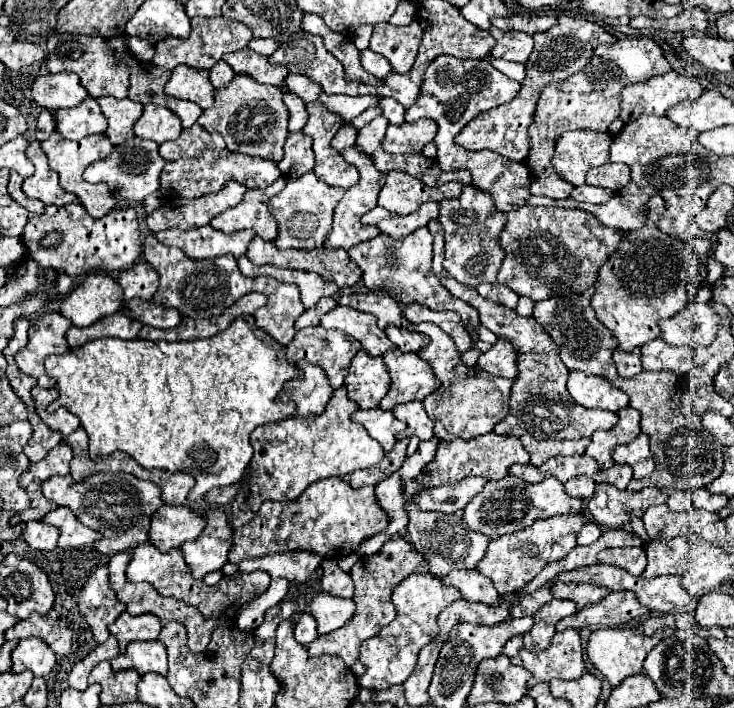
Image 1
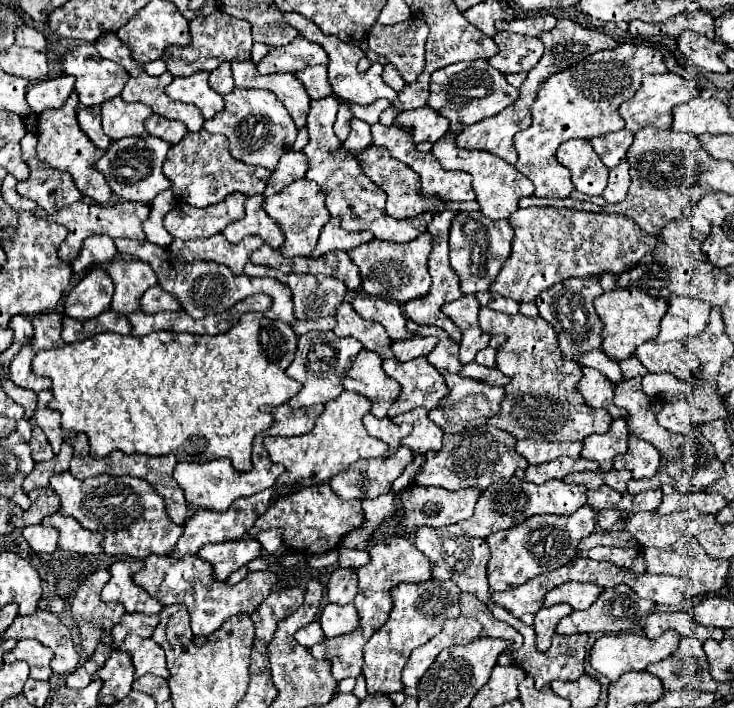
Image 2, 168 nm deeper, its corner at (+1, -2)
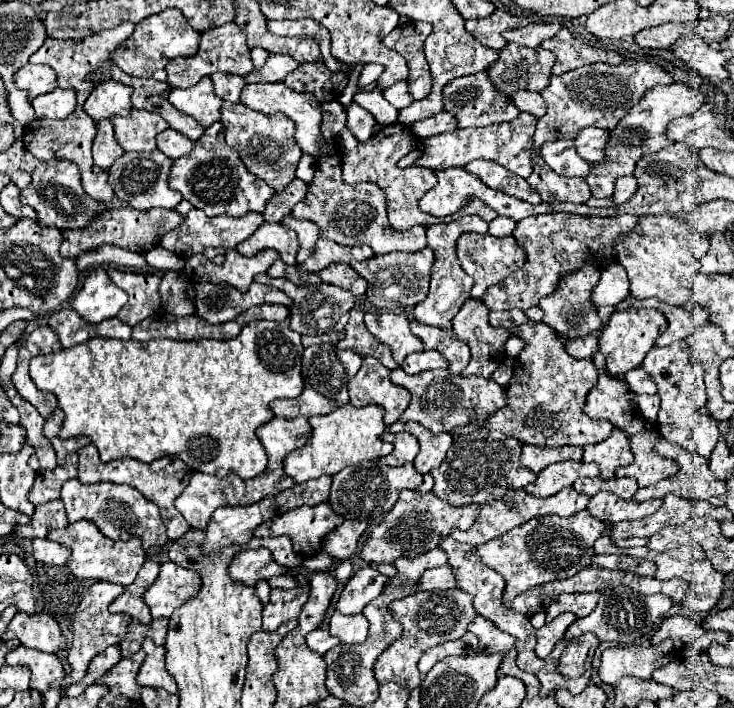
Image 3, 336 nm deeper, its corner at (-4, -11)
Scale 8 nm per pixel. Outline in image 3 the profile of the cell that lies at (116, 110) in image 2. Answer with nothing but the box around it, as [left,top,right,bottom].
[111,109,169,151]

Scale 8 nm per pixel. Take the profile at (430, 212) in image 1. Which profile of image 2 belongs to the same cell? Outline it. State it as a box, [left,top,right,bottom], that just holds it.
[304,96,432,242]

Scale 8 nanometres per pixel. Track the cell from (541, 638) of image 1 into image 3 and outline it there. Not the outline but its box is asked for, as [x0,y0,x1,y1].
[535,613,577,659]

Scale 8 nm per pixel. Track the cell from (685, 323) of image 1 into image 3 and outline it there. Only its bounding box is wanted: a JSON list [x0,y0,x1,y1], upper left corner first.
[627,295,709,347]

